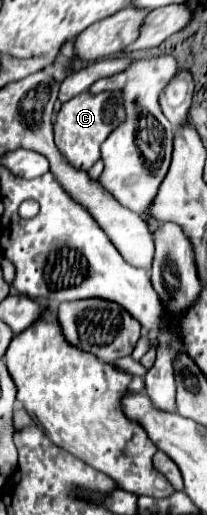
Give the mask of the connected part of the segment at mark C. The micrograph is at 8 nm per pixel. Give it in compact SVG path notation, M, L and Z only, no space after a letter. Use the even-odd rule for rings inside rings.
M83 91L61 105L55 117L55 143L73 167L87 171L99 161L101 143L121 125L121 121L125 121L125 105L121 99L121 91L103 91L99 95Z

